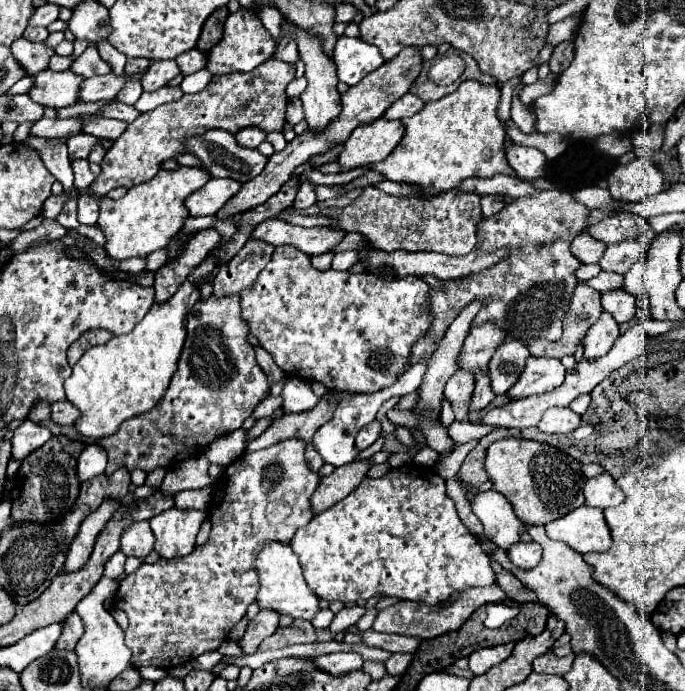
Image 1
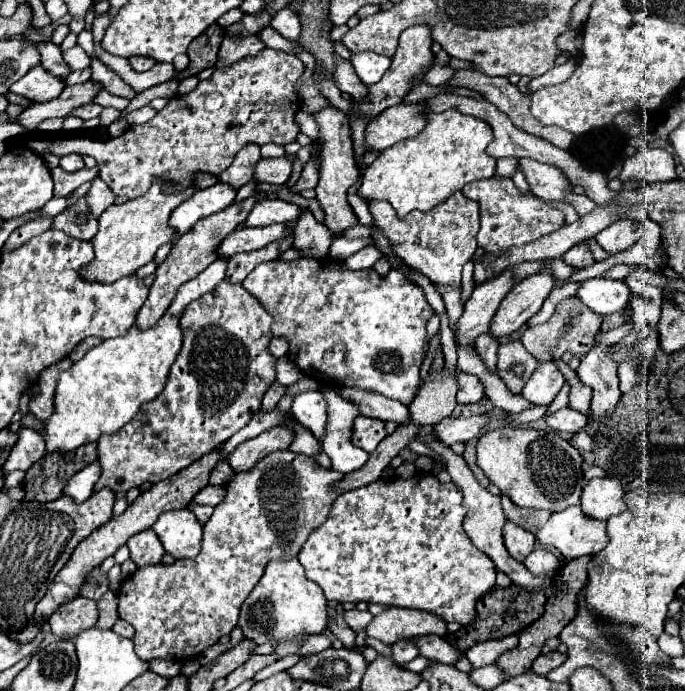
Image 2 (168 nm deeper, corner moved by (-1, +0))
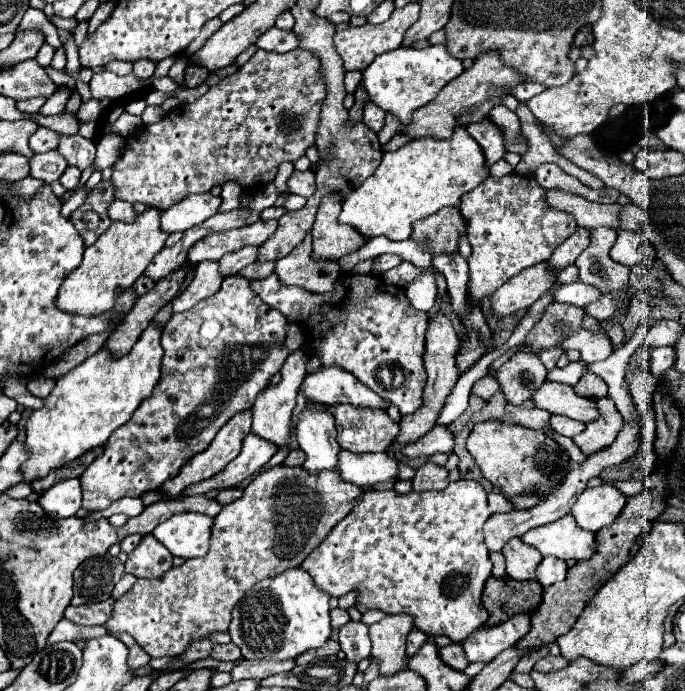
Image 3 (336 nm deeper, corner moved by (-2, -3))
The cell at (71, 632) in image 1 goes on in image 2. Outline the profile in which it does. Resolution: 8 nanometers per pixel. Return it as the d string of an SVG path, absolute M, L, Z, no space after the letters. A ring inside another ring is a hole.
M76 597L64 605L60 605L54 615L48 619L52 633L56 635L70 635L70 639L98 621L98 605L92 599Z

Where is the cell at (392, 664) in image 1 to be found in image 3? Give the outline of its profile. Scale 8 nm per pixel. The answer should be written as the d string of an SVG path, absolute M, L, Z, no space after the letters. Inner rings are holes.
M413 628L413 632L411 632L409 638L407 638L407 656L409 656L409 658L415 656L425 642L427 642L427 634L421 632L421 630L417 630L417 628Z

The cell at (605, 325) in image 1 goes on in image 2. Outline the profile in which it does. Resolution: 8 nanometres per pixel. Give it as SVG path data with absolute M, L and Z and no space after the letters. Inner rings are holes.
M598 345L590 349L580 359L580 367L576 375L584 385L592 387L592 401L590 401L590 417L600 419L610 415L618 401L620 401L620 389L618 389L618 373L616 373L616 361L608 355L608 347Z

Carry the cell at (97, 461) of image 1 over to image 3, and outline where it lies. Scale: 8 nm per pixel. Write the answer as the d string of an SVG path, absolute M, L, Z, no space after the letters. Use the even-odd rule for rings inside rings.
M71 478L57 482L51 490L39 496L39 504L49 514L57 514L61 518L75 516L75 512L81 508L81 480Z

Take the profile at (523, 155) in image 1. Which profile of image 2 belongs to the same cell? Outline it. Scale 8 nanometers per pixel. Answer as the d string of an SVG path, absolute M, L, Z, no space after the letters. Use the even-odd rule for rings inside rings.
M520 159L520 167L526 175L526 181L530 185L530 191L544 199L544 201L566 201L566 191L570 187L566 175L560 173L560 169L552 165L544 165L532 159Z

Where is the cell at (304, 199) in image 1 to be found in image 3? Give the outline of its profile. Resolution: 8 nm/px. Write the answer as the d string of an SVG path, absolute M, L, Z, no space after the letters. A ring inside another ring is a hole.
M307 234L291 254L277 260L275 274L285 284L301 286L309 292L323 294L333 290L333 284L341 274L341 268L333 260L313 258L313 242L311 234Z

